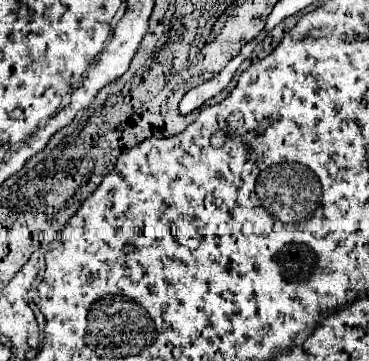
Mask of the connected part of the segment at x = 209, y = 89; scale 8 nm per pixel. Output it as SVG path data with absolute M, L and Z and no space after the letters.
M256 37L254 41L250 41L212 81L206 81L206 83L202 83L202 85L190 89L190 91L182 97L182 101L180 101L180 113L182 113L182 115L188 115L188 113L192 113L194 109L202 107L204 101L216 97L216 95L232 81L232 77L234 77L236 69L240 67L240 63L254 51L254 47L258 45L258 39L260 39L260 37Z

